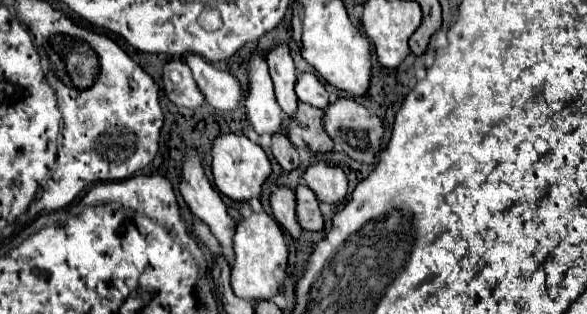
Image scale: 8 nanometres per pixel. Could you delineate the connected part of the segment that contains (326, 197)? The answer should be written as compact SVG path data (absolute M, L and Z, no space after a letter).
M317 162L305 170L303 180L315 192L319 202L337 206L347 196L347 176L339 166L335 168L327 162Z

